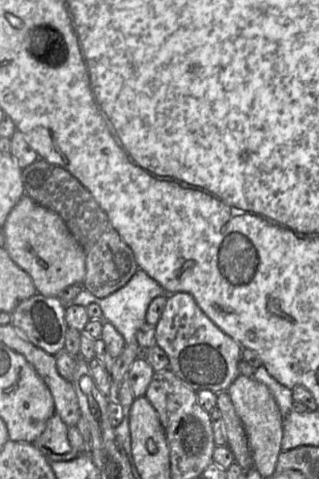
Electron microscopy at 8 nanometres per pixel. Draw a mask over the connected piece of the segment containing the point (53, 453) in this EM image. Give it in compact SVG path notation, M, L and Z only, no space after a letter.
M54 414L33 444L49 461L70 461L77 458L82 452L71 446L68 428L60 416Z

